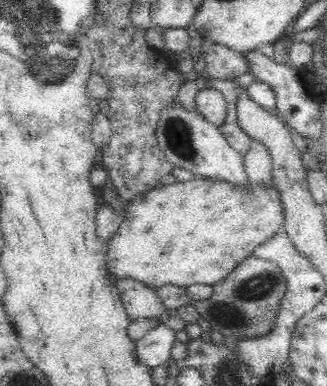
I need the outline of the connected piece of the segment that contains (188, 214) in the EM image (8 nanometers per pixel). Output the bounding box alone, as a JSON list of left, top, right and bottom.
[105,177,283,290]

